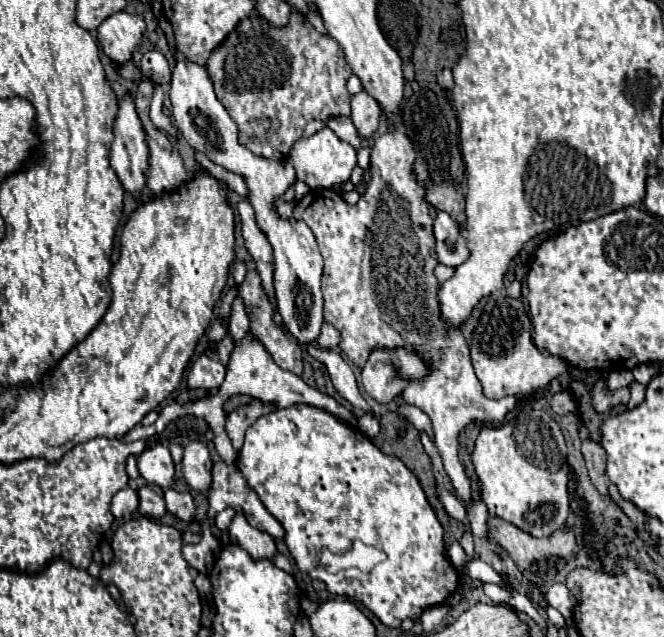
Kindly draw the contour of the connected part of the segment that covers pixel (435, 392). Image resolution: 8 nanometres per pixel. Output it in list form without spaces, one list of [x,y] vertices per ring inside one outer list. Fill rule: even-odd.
[[[393,130],[387,132],[385,136],[379,136],[373,142],[371,148],[371,184],[367,192],[359,198],[355,206],[349,206],[339,194],[333,190],[311,190],[305,194],[295,210],[293,218],[307,222],[307,226],[313,230],[321,256],[325,260],[325,268],[322,274],[322,295],[324,299],[324,321],[331,322],[339,332],[341,332],[341,342],[339,348],[347,354],[347,358],[363,368],[367,356],[373,350],[395,350],[395,348],[411,348],[415,354],[423,358],[423,362],[429,366],[429,374],[425,378],[409,378],[405,390],[401,392],[401,398],[407,404],[413,404],[421,408],[433,428],[433,442],[443,458],[445,474],[461,500],[465,508],[471,506],[473,496],[471,496],[471,480],[465,474],[463,462],[457,458],[457,448],[459,448],[459,434],[465,430],[471,422],[485,422],[491,426],[503,424],[507,412],[511,412],[517,406],[517,396],[505,396],[503,400],[489,400],[481,394],[481,384],[473,372],[471,358],[469,358],[469,346],[461,334],[459,328],[447,324],[447,320],[441,314],[439,306],[439,280],[433,274],[435,266],[439,264],[435,256],[435,238],[433,238],[433,218],[429,214],[429,204],[425,200],[423,188],[415,180],[415,150],[411,140],[401,132]],[[365,240],[373,240],[373,266],[367,264],[369,260],[367,250],[365,250]]]

